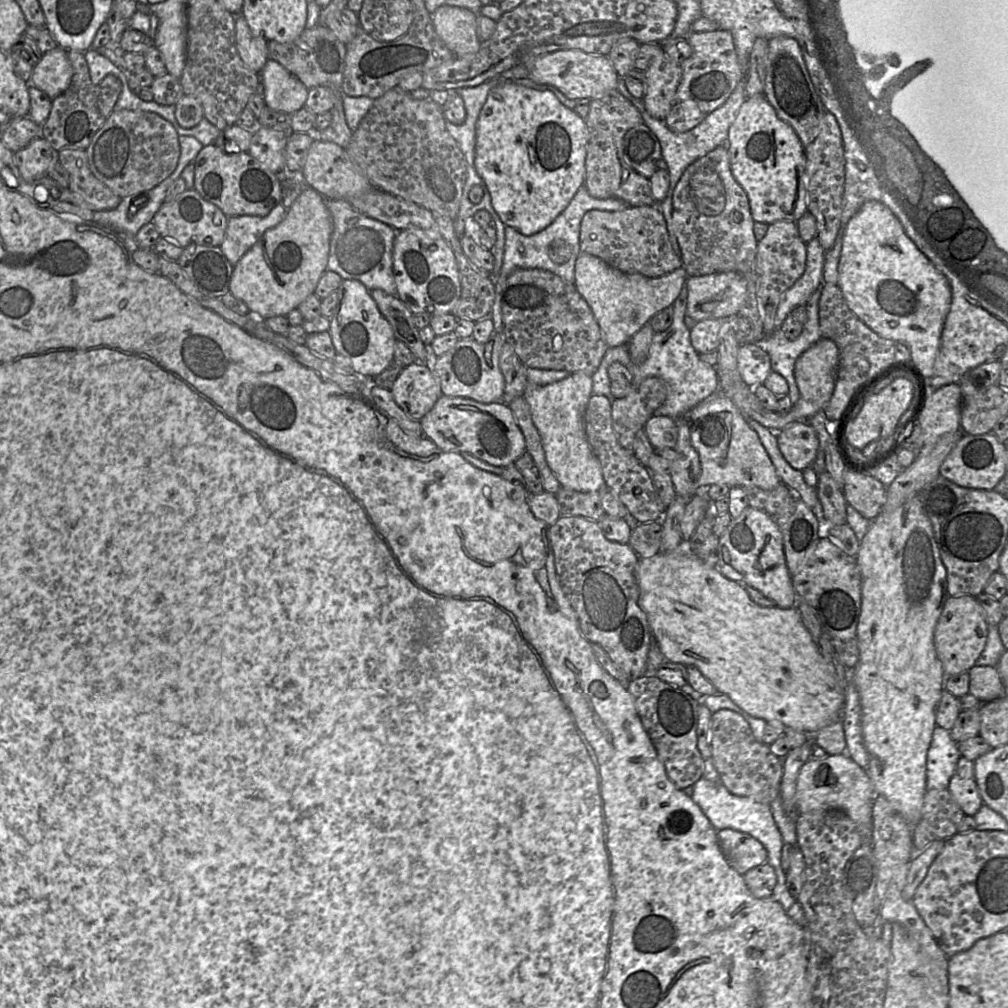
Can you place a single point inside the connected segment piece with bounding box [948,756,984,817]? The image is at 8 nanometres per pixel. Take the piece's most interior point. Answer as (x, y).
(963, 787)

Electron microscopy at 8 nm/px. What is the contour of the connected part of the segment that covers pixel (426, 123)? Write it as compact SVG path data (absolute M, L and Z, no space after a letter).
M399 87L374 99L374 105L344 148L374 188L454 220L466 179L466 160L446 129L442 106L414 99Z

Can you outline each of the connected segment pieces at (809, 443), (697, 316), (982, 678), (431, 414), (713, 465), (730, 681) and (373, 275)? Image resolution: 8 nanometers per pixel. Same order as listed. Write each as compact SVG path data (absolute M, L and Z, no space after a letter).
M797 422L774 432L777 433L781 453L793 468L804 471L813 466L819 440L815 429L808 422Z
M739 273L688 276L687 315L696 321L737 316L746 300L747 281Z
M975 665L969 671L969 693L982 704L997 700L1004 695L1004 685L994 666Z
M441 395L420 423L424 437L442 451L466 452L494 466L506 467L526 450L522 431L503 401L480 403L469 398Z
M720 391L692 409L688 421L692 445L699 454L702 469L698 487L705 488L706 495L714 484L773 490L782 483L758 434L748 424L747 417Z
M682 540L673 552L639 558L636 578L640 605L647 615L653 640L666 660L696 666L720 693L728 695L753 717L778 720L809 735L843 720L845 689L804 626L797 605L793 608L759 606L741 584L729 580L694 555L690 540Z
M326 200L333 219L333 233L327 270L339 274L343 279L363 283L369 290L382 289L396 296L393 273L393 244L396 231L390 225L359 213L346 200Z

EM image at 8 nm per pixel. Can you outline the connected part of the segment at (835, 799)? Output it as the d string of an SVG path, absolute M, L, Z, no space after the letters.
M847 754L828 755L822 759L810 758L800 769L797 779L796 807L800 814L813 810L838 809L845 812L858 826L873 828L873 806L878 795L866 771Z

